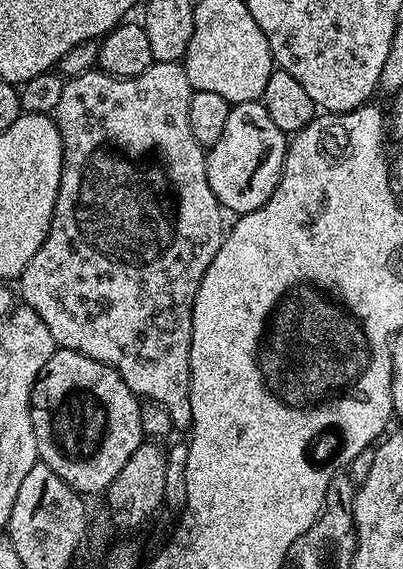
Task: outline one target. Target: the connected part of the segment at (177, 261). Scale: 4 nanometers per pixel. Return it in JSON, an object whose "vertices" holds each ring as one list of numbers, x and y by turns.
{"vertices":[[154,62,145,72,134,78,118,78,99,70,91,70,65,79,62,99,59,100,54,113,64,147,64,165,58,186,58,198,54,202,54,214,44,244,38,250,38,254,30,258,26,270,18,281,19,299,21,296,24,299,21,301,29,308,42,310,46,330,50,330,50,338,54,338,57,348,69,348,78,354,86,354,86,358,94,358,118,370,126,386,130,386,130,390,137,398,153,400,166,409,172,419,172,427,176,430,180,428,188,430,192,426,190,342,194,298,198,294,198,286,210,262,214,262,214,254,218,254,226,235,225,213,220,207,218,198,214,198,214,190,210,190,205,145,199,144,190,130,190,98,193,91,192,83,184,73,184,65,180,62,175,64]]}

